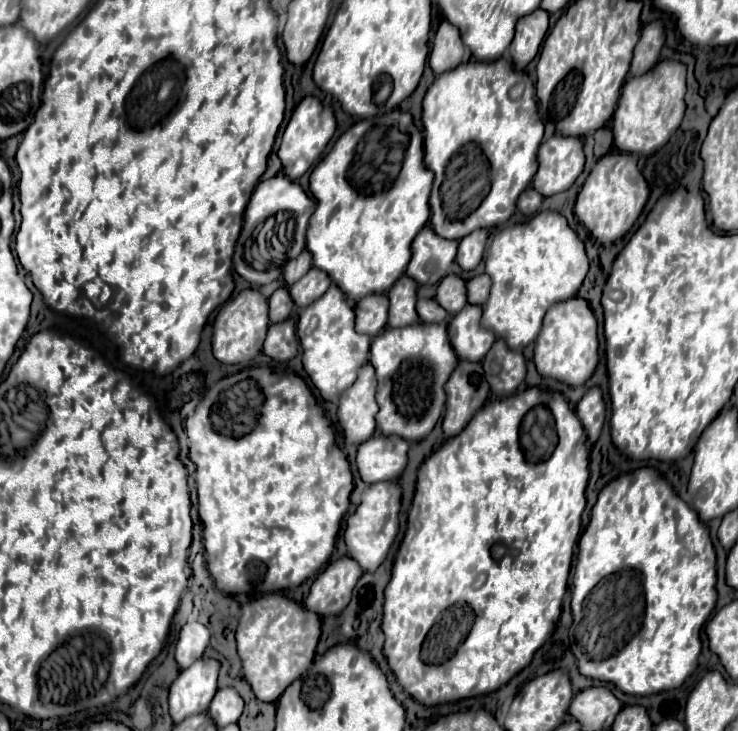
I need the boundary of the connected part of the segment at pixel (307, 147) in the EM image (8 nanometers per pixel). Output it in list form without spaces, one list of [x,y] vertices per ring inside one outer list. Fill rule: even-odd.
[[[307,96],[299,102],[299,106],[293,110],[291,120],[283,132],[281,146],[279,146],[279,160],[283,164],[283,174],[291,180],[301,178],[305,172],[309,172],[323,156],[329,140],[335,134],[335,116],[331,108],[325,108],[317,98]]]

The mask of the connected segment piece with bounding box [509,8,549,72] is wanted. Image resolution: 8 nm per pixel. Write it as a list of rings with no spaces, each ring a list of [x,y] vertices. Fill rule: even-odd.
[[[541,8],[529,14],[527,18],[519,20],[515,38],[509,48],[509,58],[515,70],[521,72],[537,56],[547,30],[549,30],[549,14]]]

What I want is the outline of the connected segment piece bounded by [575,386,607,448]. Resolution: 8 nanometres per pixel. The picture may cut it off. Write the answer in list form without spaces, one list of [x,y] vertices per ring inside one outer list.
[[[597,386],[591,388],[581,398],[575,412],[577,412],[577,418],[581,420],[581,424],[585,428],[585,434],[587,434],[587,448],[593,448],[601,436],[601,430],[603,430],[603,424],[607,418],[607,414],[605,414],[607,408],[605,408],[605,400],[603,400],[601,390]]]

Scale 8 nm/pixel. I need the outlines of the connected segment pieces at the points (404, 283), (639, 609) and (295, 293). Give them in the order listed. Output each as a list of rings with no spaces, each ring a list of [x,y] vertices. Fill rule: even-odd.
[[[403,276],[399,278],[399,282],[389,290],[389,328],[399,328],[399,326],[411,326],[419,320],[417,316],[417,310],[415,310],[415,304],[417,304],[417,282],[409,276]]]
[[[641,468],[631,474],[619,476],[617,480],[611,480],[599,492],[599,500],[591,512],[591,522],[579,540],[579,554],[577,554],[575,574],[573,574],[571,606],[581,606],[581,612],[579,612],[579,620],[573,624],[571,650],[575,654],[579,672],[591,680],[611,682],[623,694],[633,694],[633,696],[651,696],[651,694],[679,688],[699,666],[699,654],[701,654],[699,634],[701,634],[703,624],[709,620],[719,598],[715,590],[715,582],[717,582],[717,558],[715,558],[715,550],[713,550],[713,542],[711,542],[707,526],[699,520],[699,514],[695,514],[695,510],[675,494],[675,490],[659,476],[655,468]]]
[[[311,268],[297,284],[293,284],[289,288],[289,294],[299,308],[305,308],[311,302],[319,300],[327,292],[329,284],[331,284],[331,278],[327,272],[323,272],[319,268]]]

